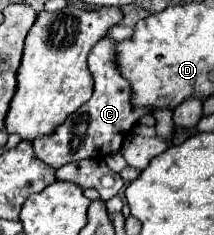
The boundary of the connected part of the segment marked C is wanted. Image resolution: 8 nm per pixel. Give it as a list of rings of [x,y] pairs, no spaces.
[[[102,38],[90,50],[88,70],[94,78],[92,98],[84,106],[80,106],[50,138],[38,138],[38,142],[34,142],[34,154],[54,170],[82,158],[102,158],[108,154],[108,146],[110,146],[110,154],[120,150],[126,134],[132,130],[138,118],[150,114],[148,110],[134,110],[130,106],[126,80],[118,74],[112,52],[114,52],[114,42],[108,38]]]

